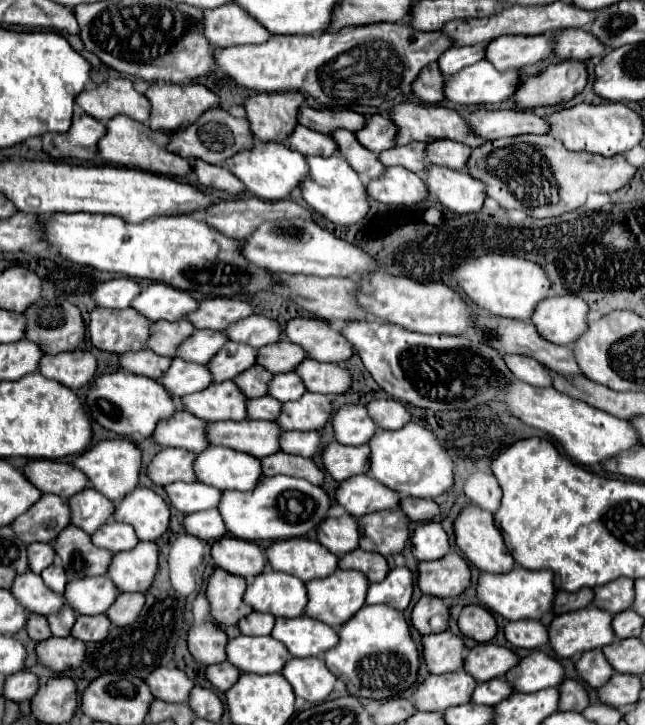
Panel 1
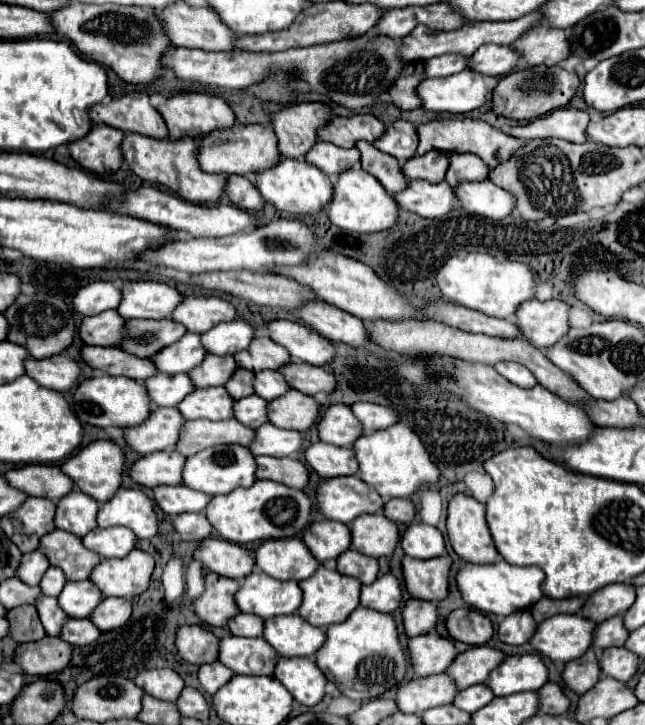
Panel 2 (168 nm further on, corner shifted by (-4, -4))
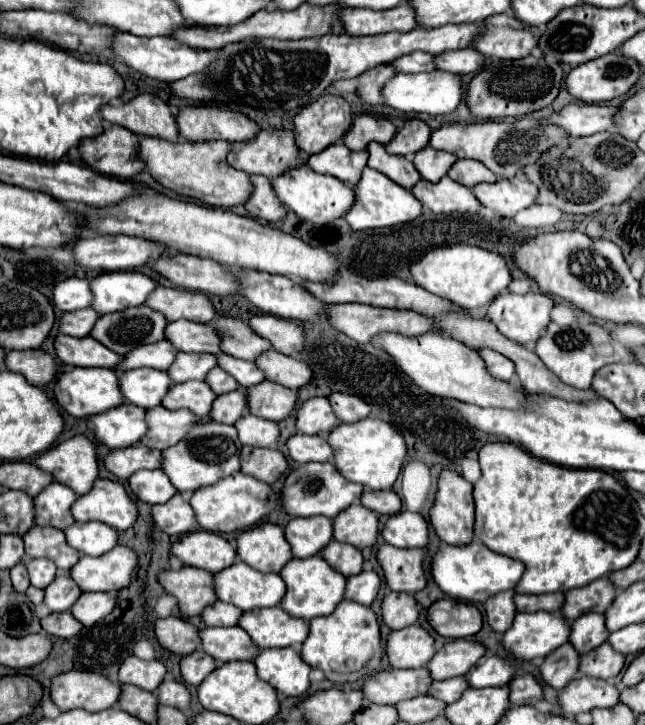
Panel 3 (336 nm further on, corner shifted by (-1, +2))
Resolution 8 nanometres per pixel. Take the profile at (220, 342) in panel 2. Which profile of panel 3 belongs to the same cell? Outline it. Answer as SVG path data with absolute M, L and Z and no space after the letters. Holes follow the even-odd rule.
M190 320L168 322L164 330L164 338L180 352L220 352L218 334L210 324L196 324Z

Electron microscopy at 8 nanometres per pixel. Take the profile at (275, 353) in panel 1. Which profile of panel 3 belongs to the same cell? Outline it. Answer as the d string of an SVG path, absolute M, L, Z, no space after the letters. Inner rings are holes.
M220 316L216 322L212 320L210 326L220 334L220 350L240 360L256 360L256 356L272 348L268 340L260 338L256 332L252 332L252 328L248 328L246 322L238 318Z

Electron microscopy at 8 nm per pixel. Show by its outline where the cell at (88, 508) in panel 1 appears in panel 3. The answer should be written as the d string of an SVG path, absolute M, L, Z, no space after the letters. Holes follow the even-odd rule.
M48 484L36 498L34 498L34 522L38 526L54 526L64 530L68 524L74 524L70 506L74 504L76 494L64 484Z

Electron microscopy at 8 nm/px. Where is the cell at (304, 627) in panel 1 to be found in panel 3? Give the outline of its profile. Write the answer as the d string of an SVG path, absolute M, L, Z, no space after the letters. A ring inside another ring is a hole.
M280 606L248 610L240 616L238 626L250 634L260 650L298 646L308 636L308 622L288 616Z

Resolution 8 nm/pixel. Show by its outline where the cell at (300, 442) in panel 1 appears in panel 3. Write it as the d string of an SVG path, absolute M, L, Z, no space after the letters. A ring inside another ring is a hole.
M252 414L236 420L234 428L238 430L240 442L248 444L248 446L272 448L272 446L276 446L276 440L280 436L280 430L278 430L276 422L268 422L264 418L252 416Z

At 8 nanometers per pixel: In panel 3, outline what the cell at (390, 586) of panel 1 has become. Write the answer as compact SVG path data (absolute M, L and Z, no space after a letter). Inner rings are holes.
M374 570L360 572L356 576L346 578L346 590L344 590L344 600L352 600L364 606L370 606L380 590L380 576Z

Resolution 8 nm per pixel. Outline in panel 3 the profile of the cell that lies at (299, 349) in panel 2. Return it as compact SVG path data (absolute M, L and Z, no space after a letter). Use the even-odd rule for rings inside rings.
M256 314L248 320L248 326L262 338L266 338L276 352L286 356L298 356L304 348L304 330L292 322L272 314Z

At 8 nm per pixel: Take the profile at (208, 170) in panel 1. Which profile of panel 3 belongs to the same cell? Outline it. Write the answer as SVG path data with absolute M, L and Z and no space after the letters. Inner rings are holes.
M250 176L250 180L254 184L254 194L244 204L246 210L250 212L250 216L262 218L266 222L280 222L280 220L284 220L288 210L278 200L278 196L274 196L276 192L274 192L270 180L266 176Z

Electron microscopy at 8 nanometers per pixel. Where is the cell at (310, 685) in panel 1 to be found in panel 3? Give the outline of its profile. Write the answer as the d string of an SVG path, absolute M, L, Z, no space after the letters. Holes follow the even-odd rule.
M292 648L260 650L254 660L260 680L272 684L276 692L286 696L304 696L310 688L310 666L300 660L300 654Z

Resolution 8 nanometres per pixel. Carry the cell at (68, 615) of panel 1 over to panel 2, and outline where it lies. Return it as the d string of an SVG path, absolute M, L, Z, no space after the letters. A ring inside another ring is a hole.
M41 596L35 604L35 608L39 610L39 616L41 616L41 622L45 626L45 632L49 636L59 636L65 620L69 620L69 616L59 608L57 604L57 598L47 598L47 596Z

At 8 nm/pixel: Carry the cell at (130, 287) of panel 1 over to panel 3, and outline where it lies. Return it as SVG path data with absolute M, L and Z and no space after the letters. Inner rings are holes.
M66 278L66 280L58 282L52 290L52 302L62 312L86 308L86 306L90 306L90 300L92 300L92 292L90 292L88 280Z

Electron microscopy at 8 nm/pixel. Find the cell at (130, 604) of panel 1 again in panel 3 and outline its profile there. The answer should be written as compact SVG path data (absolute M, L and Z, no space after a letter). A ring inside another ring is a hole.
M82 592L82 596L72 604L72 616L82 624L82 626L92 626L108 612L112 612L112 606L116 606L116 596L106 594L106 592Z

